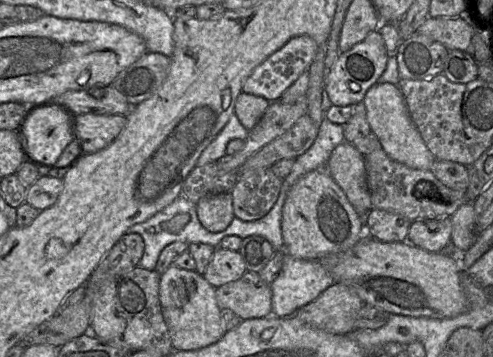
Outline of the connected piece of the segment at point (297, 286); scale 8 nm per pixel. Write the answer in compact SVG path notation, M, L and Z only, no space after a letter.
M284 254L282 269L270 283L272 315L288 317L314 301L336 281L328 268L318 260L301 260Z

